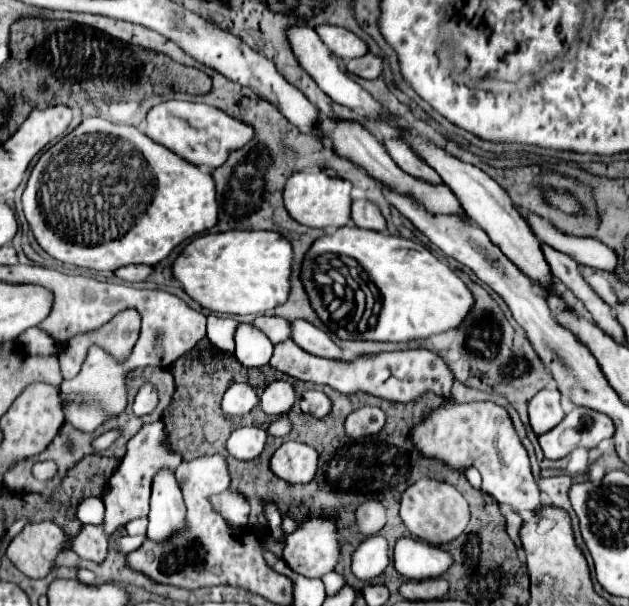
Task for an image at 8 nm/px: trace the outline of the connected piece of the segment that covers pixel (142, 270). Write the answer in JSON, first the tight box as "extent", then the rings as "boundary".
{"extent":[116,265,154,283],"boundary":[[[132,265],[132,267],[120,267],[116,271],[116,277],[120,277],[122,281],[128,281],[128,283],[136,283],[136,281],[144,281],[150,273],[152,273],[154,267],[150,265]]]}

